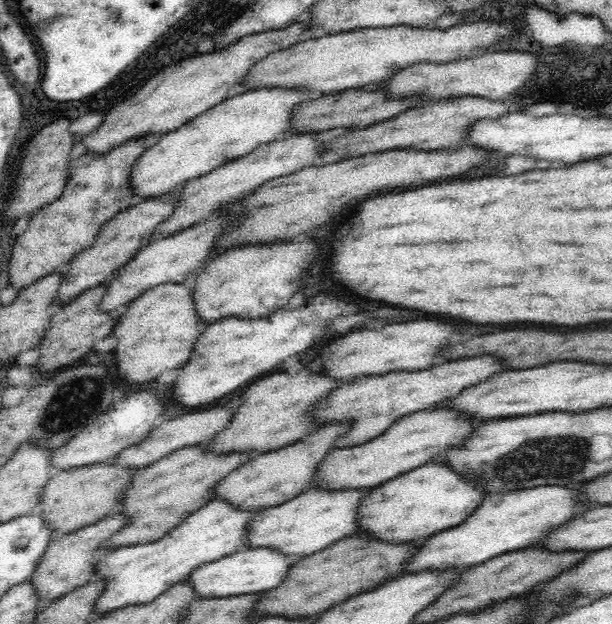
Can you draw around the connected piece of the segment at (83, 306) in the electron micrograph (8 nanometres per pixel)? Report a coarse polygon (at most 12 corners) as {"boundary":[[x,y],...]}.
{"boundary":[[107,285],[55,309],[39,342],[41,374],[94,352],[120,311],[101,309]]}

